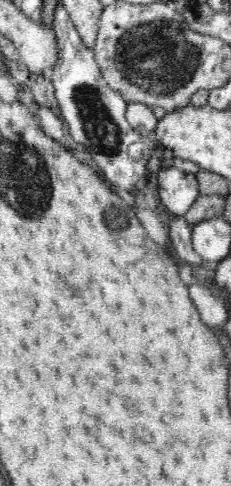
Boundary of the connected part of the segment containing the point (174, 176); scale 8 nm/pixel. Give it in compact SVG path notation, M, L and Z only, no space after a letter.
M172 166L158 172L158 197L170 214L184 216L198 198L196 175Z

